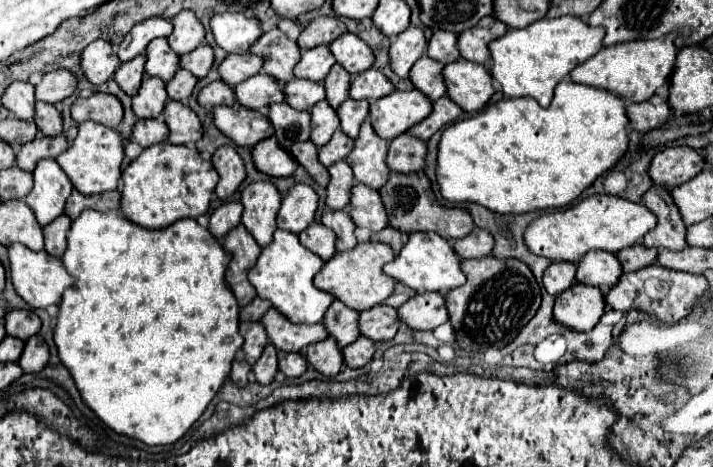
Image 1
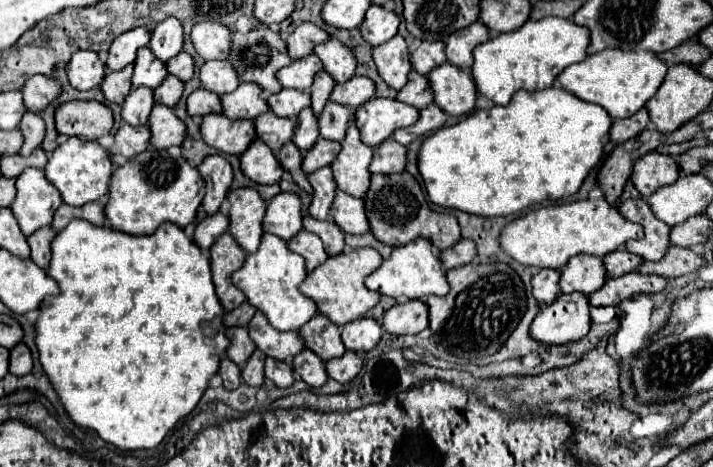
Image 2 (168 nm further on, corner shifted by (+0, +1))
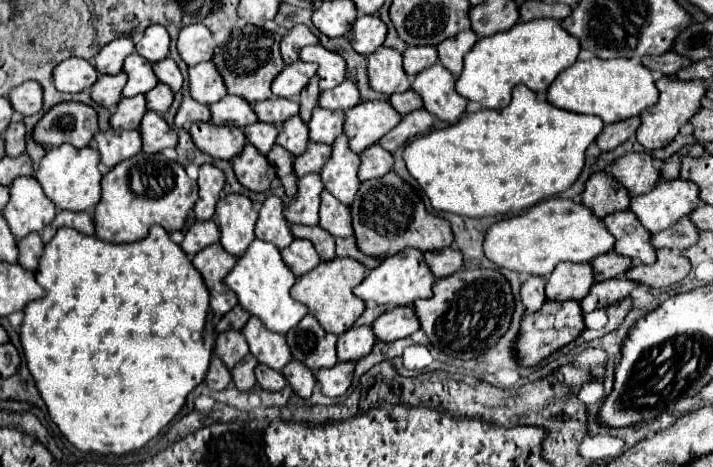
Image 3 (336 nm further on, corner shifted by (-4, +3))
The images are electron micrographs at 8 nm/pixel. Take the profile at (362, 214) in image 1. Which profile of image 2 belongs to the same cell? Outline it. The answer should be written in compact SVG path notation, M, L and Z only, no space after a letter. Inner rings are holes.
M337 190L333 198L333 206L329 210L329 218L345 232L345 234L365 234L369 232L369 222L365 218L365 208L361 200L349 198Z

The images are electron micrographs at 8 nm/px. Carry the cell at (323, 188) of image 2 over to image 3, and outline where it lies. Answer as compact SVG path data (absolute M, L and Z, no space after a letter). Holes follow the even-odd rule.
M317 172L303 176L297 180L299 194L297 198L285 208L285 218L291 224L307 224L307 226L317 226L317 212L321 206L321 176Z

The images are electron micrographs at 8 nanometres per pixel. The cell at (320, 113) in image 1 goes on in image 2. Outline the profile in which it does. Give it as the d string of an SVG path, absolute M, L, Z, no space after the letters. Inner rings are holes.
M305 108L297 116L297 124L295 124L291 140L301 152L307 152L313 146L313 142L317 142L317 138L319 138L317 136L317 118L313 116L309 108Z

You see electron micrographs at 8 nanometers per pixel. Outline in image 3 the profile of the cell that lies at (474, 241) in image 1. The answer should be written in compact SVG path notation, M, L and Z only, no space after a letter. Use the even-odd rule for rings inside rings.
M443 248L443 250L437 250L437 252L425 252L425 260L427 260L429 268L433 270L435 278L455 274L457 270L461 270L465 266L465 262L461 260L461 252L457 252L455 248Z

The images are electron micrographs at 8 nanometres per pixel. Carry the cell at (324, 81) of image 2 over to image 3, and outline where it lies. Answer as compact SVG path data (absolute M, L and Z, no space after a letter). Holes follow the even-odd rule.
M313 76L313 80L309 80L309 84L301 90L299 94L299 104L301 104L301 110L299 110L299 116L303 118L303 122L309 122L309 116L313 112L313 108L317 106L317 98L321 94L321 88L319 88L319 80L317 76Z

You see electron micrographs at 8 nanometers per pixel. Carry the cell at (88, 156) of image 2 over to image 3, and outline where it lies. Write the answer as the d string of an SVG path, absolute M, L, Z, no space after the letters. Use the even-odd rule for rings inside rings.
M63 144L57 148L47 148L45 158L41 160L35 178L43 186L43 192L55 202L57 210L71 210L71 212L93 212L93 208L101 200L101 172L99 172L101 158L97 156L97 148L73 148L71 144Z

